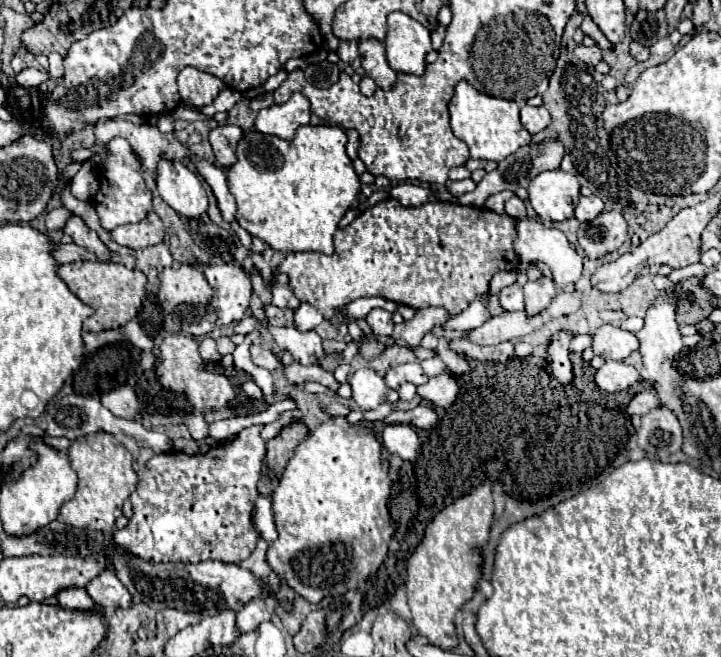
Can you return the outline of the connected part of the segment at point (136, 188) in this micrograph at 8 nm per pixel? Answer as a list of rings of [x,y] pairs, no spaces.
[[[112,138],[108,142],[108,152],[106,152],[104,170],[102,170],[102,178],[100,178],[100,190],[92,198],[92,204],[100,216],[100,222],[108,232],[122,224],[140,222],[152,210],[152,194],[146,188],[140,170],[142,170],[142,166],[136,160],[136,156],[132,154],[132,146],[124,138]]]

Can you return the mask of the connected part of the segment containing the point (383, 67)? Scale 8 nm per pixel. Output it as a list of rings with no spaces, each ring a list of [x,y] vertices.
[[[372,38],[372,40],[360,42],[358,50],[360,50],[362,68],[364,68],[366,76],[370,76],[378,88],[390,90],[396,84],[396,72],[386,62],[384,44]]]

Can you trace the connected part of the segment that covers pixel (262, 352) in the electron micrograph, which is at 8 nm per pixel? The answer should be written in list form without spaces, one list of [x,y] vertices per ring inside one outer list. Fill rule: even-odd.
[[[251,345],[250,353],[253,362],[260,367],[268,370],[276,370],[276,368],[284,368],[284,364],[272,354],[272,352],[262,346]],[[258,354],[258,356],[256,356]]]

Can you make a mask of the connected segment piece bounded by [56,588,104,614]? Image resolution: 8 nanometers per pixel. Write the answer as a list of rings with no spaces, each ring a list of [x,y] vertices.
[[[68,588],[68,590],[62,590],[56,594],[58,602],[62,608],[68,608],[68,610],[96,610],[100,614],[104,614],[104,610],[92,602],[92,598],[88,596],[88,592],[84,588]]]

